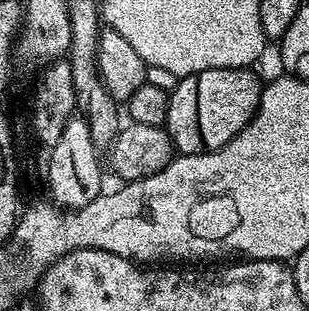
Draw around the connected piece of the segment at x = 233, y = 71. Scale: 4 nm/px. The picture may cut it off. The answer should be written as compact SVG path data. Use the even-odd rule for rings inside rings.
M238 66L237 68L213 68L198 74L180 77L177 88L170 91L169 108L173 112L179 110L195 110L195 122L199 125L199 138L203 141L204 151L220 150L229 140L236 138L251 123L259 110L259 101L263 95L264 83L254 74L254 69Z

